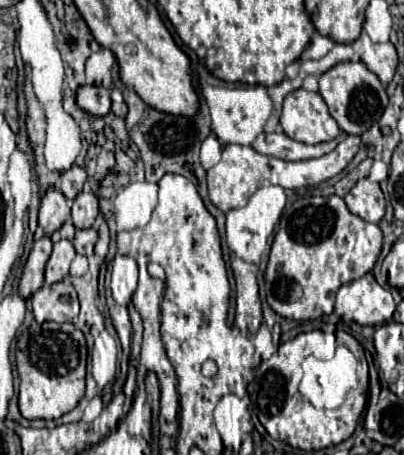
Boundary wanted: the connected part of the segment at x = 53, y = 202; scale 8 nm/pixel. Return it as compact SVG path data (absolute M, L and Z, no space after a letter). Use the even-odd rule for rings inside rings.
M50 186L40 202L40 214L38 214L40 226L48 236L52 236L68 220L68 216L70 216L70 210L66 206L64 194L54 186Z

